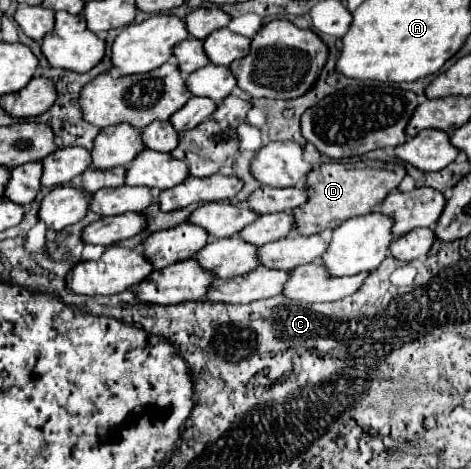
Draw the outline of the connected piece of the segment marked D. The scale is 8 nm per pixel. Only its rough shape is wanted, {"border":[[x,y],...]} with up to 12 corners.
{"border":[[326,162],[306,174],[294,232],[368,214],[406,176],[400,164]]}

